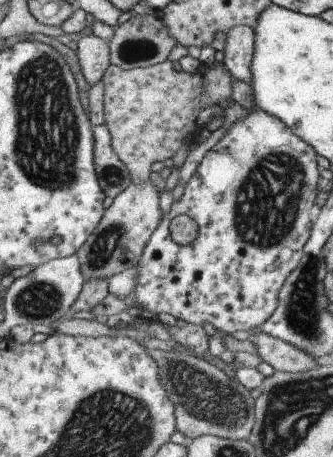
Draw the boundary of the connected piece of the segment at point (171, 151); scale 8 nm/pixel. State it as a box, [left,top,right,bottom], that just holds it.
[105,61,237,185]

